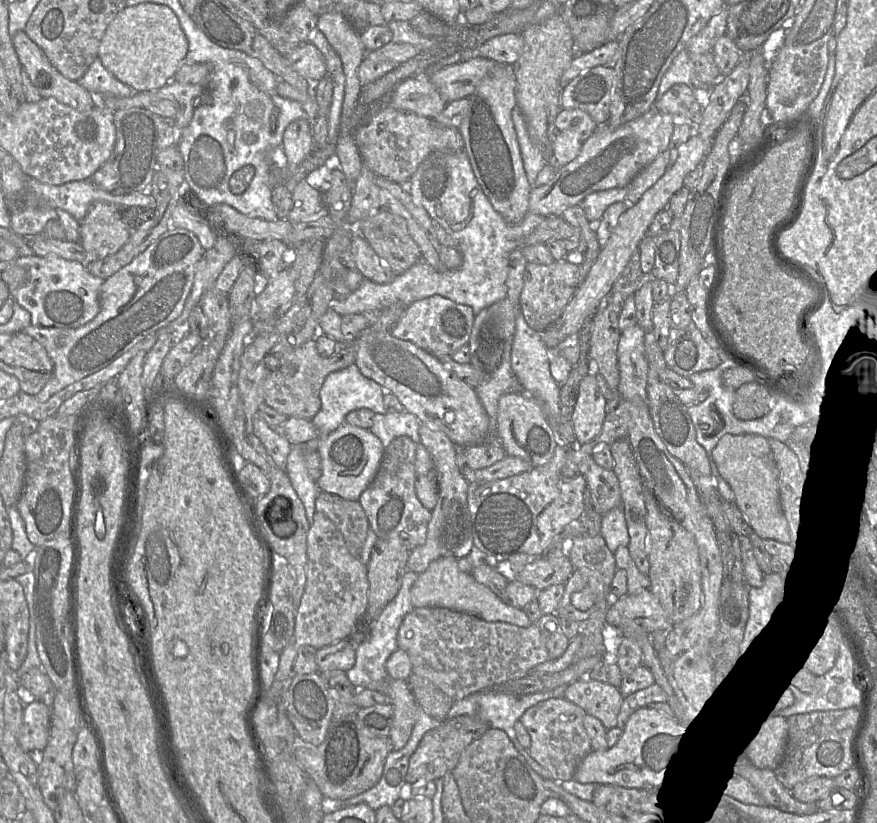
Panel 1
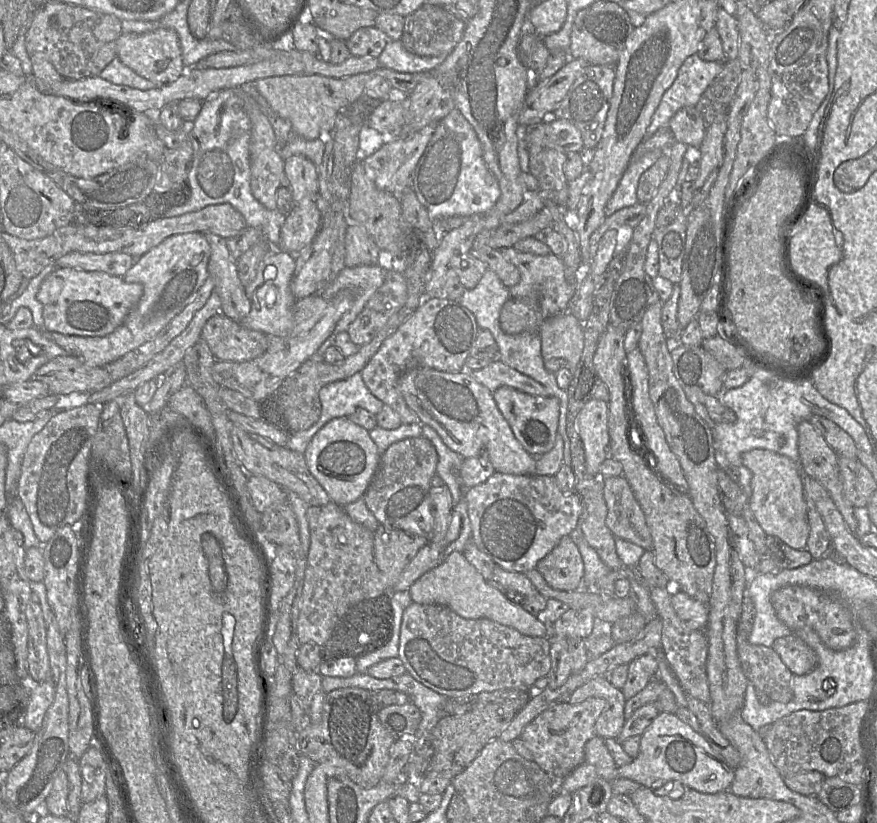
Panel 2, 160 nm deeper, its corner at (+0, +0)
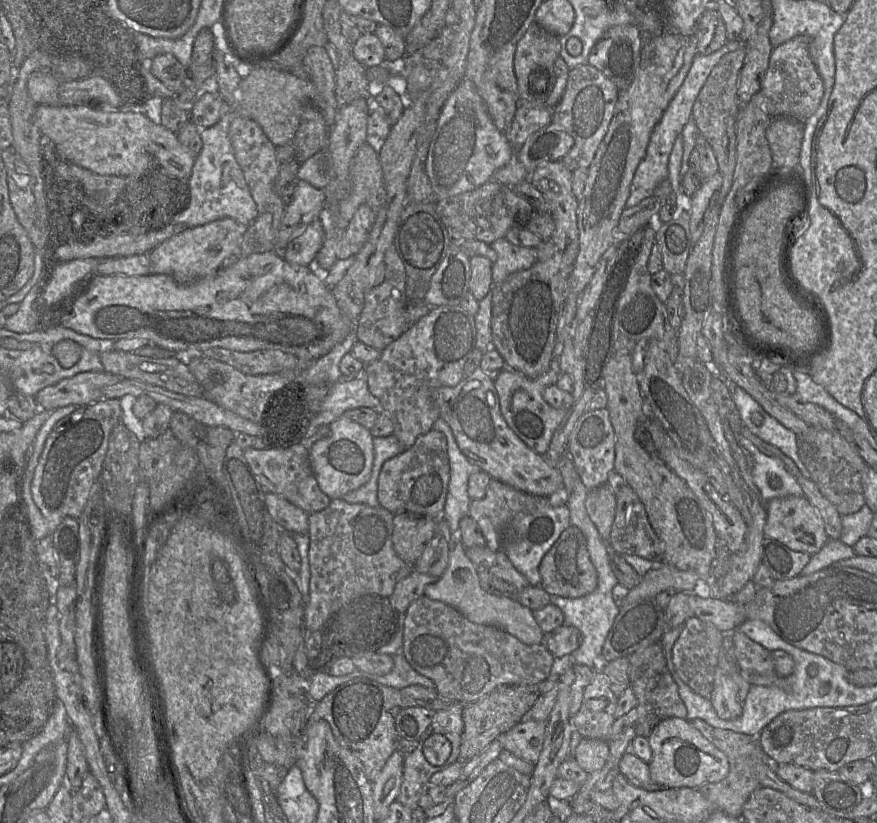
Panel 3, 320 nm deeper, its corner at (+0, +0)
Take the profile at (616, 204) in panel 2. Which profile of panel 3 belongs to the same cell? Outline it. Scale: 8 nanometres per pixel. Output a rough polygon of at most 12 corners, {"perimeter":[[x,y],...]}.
{"perimeter":[[728,41],[697,54],[655,126],[626,207],[652,196],[668,179],[678,135],[713,68],[743,45]]}

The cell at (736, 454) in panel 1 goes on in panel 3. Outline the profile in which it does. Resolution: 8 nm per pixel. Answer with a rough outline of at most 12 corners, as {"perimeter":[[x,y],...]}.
{"perimeter":[[805,496],[765,503],[765,537],[812,555],[829,540]]}

